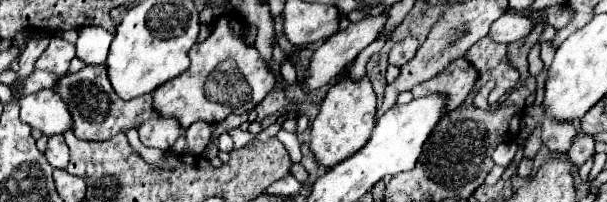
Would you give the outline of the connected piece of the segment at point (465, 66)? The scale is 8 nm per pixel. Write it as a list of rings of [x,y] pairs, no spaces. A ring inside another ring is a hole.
[[[464,57],[454,59],[450,67],[440,73],[436,79],[428,79],[428,83],[422,83],[420,87],[412,89],[414,97],[424,97],[430,93],[448,93],[448,109],[456,109],[458,105],[464,103],[468,93],[472,91],[474,83],[478,79],[478,71],[468,63]]]

